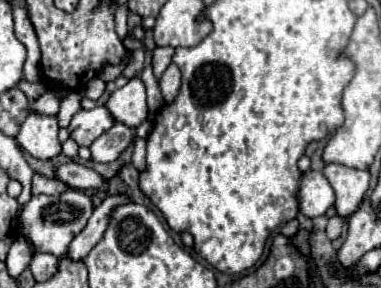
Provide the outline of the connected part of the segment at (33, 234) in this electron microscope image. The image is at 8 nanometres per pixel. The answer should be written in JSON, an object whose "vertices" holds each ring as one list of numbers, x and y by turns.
{"vertices":[[68,189,60,195,32,195,32,199,26,203,22,211,22,223,24,223,24,237,28,243,40,251,40,253,52,253,56,257,62,257,68,253,70,241,86,227,90,215,94,211,94,201,86,193,78,189]]}

